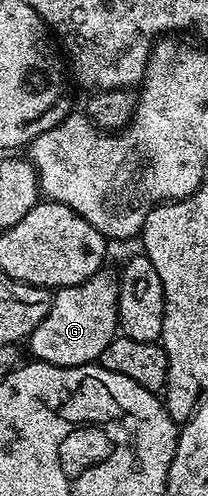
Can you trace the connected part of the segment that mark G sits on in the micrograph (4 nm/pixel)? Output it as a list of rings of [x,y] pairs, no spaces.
[[[110,269],[93,273],[93,277],[76,287],[58,288],[51,300],[49,313],[29,336],[31,351],[35,354],[32,356],[40,363],[58,367],[80,367],[86,363],[95,363],[101,353],[105,353],[105,345],[117,338],[118,292],[119,276]]]

